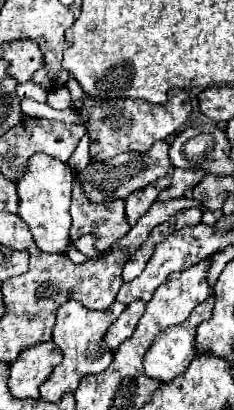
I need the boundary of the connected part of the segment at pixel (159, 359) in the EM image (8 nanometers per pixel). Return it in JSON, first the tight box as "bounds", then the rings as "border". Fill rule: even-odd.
{"bounds":[144,297,214,383],"border":[[[208,297],[204,303],[200,303],[200,305],[190,313],[190,317],[188,317],[186,321],[182,321],[180,325],[168,327],[166,331],[162,331],[162,333],[154,339],[152,347],[148,349],[148,353],[146,353],[146,357],[144,357],[144,373],[146,373],[148,377],[158,379],[160,383],[168,383],[168,381],[172,381],[174,377],[184,375],[184,371],[188,369],[188,365],[190,365],[192,359],[196,357],[196,327],[198,327],[202,321],[206,321],[206,319],[212,317],[212,307],[214,307],[214,297]]]}

